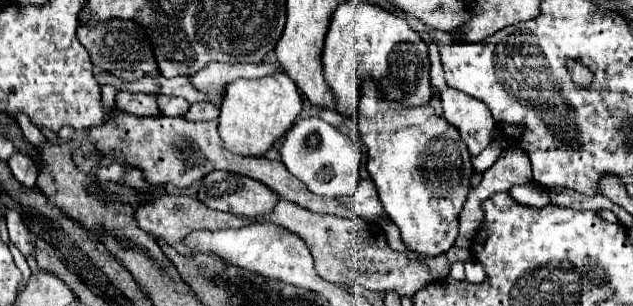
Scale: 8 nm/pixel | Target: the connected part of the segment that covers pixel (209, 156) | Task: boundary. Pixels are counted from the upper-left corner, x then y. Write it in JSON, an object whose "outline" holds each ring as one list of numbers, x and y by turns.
{"outline":[[114,109,110,121,106,121,104,125,92,127,88,135,100,153,106,153,110,157,114,155,118,159,122,155,126,163,134,163,138,169,144,171,146,181,156,183,156,185,174,183,176,187,188,187,194,181,202,179,204,175,220,169,220,171,252,177,268,185,268,189,278,193,282,199,292,201,314,213,332,213,332,215,348,217,348,219,356,219,356,217,374,219,376,215,382,213,376,187,370,179,362,179,352,197,328,197,328,199,320,197,308,191,308,187,304,187,300,179,292,177,290,171,282,165,282,161,270,161,266,157,260,157,260,161,246,161,242,155,228,151,218,135,218,121,184,121,182,117,164,117,164,115,134,117,134,115,124,115,118,109]]}

